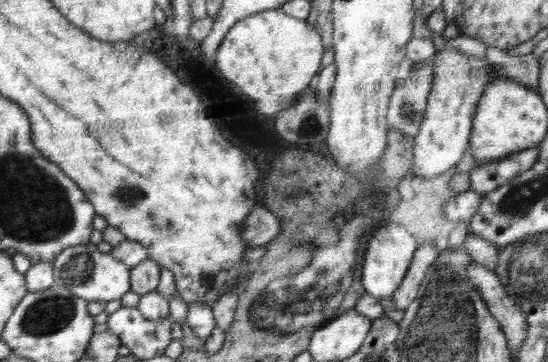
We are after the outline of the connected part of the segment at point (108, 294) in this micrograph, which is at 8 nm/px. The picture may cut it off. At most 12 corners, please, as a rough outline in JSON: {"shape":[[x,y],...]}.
{"shape":[[90,241],[52,261],[54,283],[87,301],[130,291],[130,269]]}

